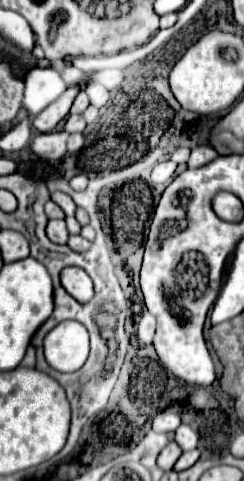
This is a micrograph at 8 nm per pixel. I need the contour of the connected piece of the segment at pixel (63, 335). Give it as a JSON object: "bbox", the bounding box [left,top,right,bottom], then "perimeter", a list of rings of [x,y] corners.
{"bbox":[43,321,89,373],"perimeter":[[[79,321],[57,323],[43,341],[47,363],[61,371],[73,373],[81,369],[89,355],[89,333]]]}

